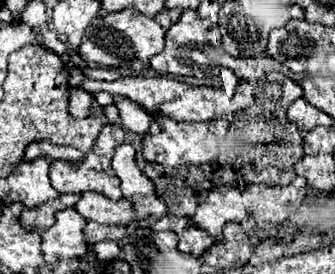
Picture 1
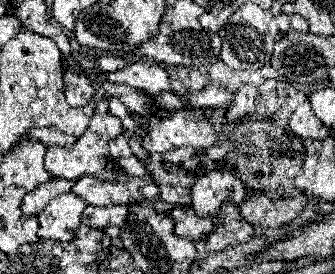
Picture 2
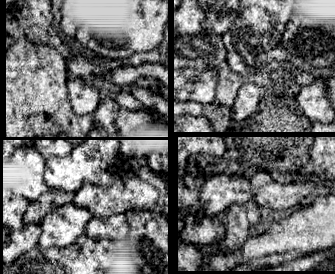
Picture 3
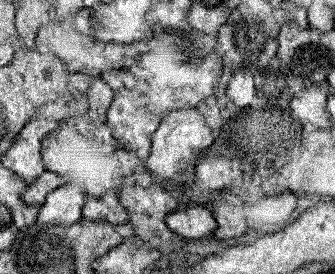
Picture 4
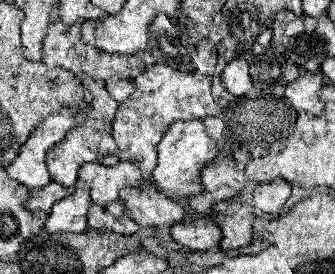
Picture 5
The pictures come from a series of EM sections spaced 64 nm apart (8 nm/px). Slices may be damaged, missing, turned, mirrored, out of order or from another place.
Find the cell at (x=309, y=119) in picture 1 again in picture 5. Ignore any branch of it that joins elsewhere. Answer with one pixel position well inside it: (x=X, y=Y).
(x=303, y=93)

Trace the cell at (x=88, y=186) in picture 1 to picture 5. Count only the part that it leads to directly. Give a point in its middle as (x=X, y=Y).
(x=94, y=142)

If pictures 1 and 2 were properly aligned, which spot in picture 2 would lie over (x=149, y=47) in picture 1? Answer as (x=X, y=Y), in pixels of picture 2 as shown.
(x=147, y=35)

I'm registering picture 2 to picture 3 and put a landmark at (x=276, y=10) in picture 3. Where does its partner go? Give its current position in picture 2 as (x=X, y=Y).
(x=269, y=27)

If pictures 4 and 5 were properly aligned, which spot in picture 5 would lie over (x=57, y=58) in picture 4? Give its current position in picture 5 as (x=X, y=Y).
(x=63, y=69)

